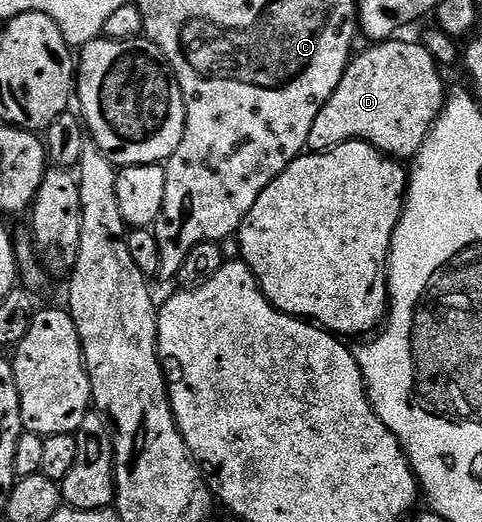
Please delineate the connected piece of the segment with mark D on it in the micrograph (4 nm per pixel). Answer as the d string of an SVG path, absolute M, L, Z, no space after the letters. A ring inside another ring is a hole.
M392 37L386 41L376 42L368 46L371 47L368 51L363 51L360 55L358 52L347 64L337 89L333 89L321 113L317 113L313 129L309 129L308 152L330 151L332 147L340 147L342 143L358 141L377 148L396 161L414 160L425 137L431 131L431 126L443 112L445 86L443 87L443 79L439 76L441 74L439 64L427 52L422 42L402 43L401 40L402 38Z

